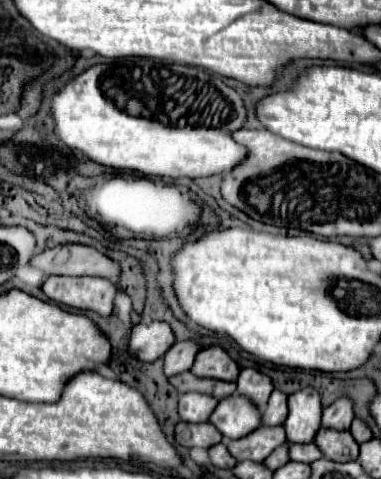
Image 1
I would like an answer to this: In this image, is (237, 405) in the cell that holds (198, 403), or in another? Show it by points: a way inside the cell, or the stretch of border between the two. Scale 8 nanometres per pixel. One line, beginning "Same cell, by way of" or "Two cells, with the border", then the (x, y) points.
Two cells, with the border (209, 421), (209, 418), (211, 417), (213, 410), (215, 410), (215, 408), (217, 407), (218, 401)

